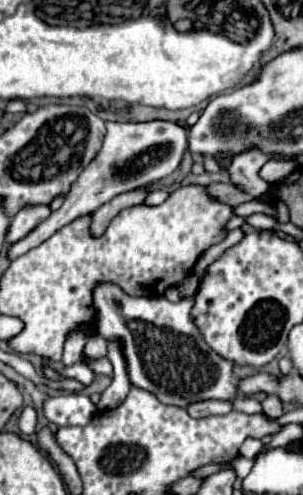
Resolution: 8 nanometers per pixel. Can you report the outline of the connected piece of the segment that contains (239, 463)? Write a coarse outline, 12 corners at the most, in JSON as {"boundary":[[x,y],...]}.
{"boundary":[[244,457],[234,459],[230,465],[236,469],[238,477],[244,479],[252,467],[252,459],[244,459]]}

